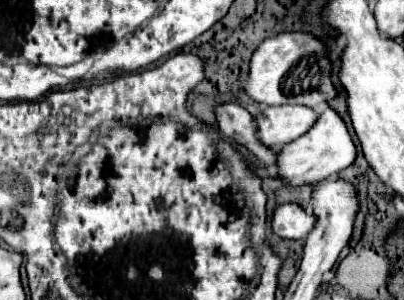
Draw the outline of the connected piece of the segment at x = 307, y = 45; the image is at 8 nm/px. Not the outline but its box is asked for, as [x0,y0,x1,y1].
[244,33,336,105]

